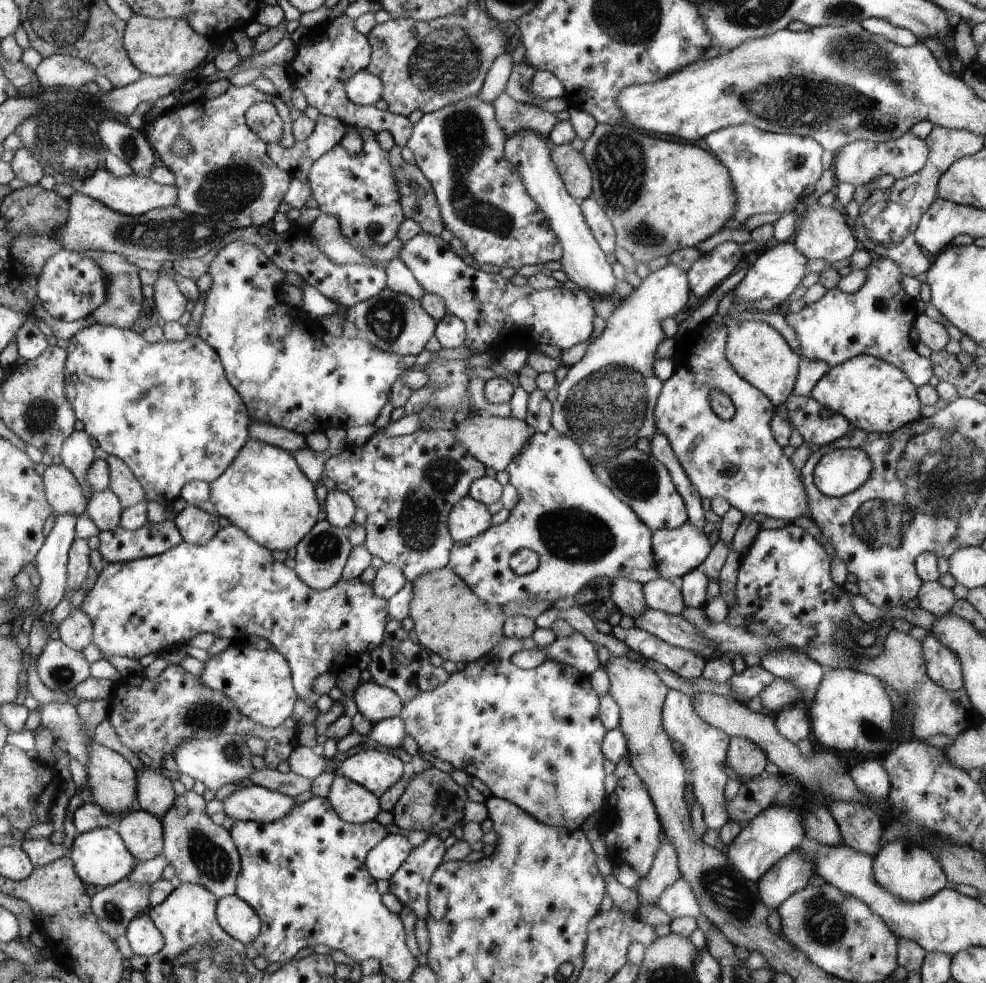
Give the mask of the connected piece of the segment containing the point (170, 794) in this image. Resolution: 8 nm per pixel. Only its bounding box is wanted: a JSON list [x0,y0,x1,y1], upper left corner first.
[136,768,175,819]

